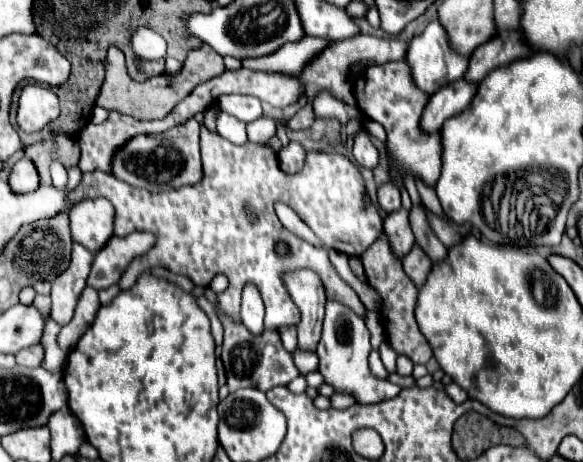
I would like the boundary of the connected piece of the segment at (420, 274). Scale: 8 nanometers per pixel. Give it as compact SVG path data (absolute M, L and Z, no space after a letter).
M415 244L411 248L409 254L403 256L403 270L407 272L407 276L417 284L421 286L429 274L429 268L433 266L431 258L419 248L419 244Z

